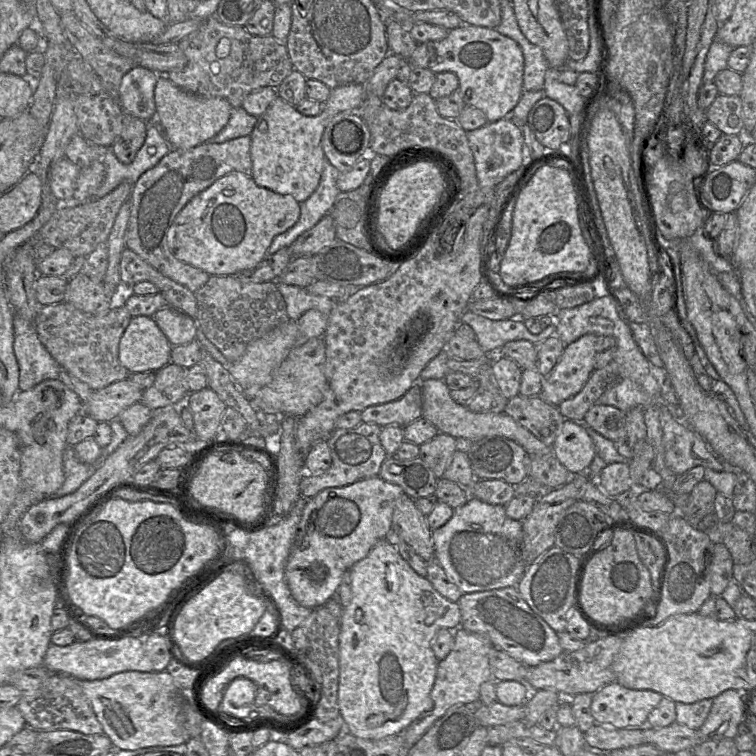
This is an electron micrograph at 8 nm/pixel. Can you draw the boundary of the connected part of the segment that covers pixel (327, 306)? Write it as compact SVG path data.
M277 282L277 286L284 298L287 315L294 321L310 309L329 315L336 303L335 300L327 296L311 294L299 286L287 285L282 282Z

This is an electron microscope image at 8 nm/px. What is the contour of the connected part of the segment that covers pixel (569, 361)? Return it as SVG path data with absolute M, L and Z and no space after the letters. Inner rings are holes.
M585 334L565 348L551 372L543 377L540 396L558 406L576 395L595 370L597 335Z

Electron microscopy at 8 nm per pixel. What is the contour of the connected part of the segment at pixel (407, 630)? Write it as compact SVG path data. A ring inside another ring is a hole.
M386 539L377 542L366 557L355 563L349 569L349 575L352 597L350 603L342 609L342 614L339 618L338 708L344 722L345 731L348 731L359 738L379 740L399 734L430 708L430 694L435 682L437 665L439 662L434 655L432 644L440 629L444 628L455 631L461 626L461 613L456 602L451 602L439 594L428 579L419 576L401 557L397 549Z

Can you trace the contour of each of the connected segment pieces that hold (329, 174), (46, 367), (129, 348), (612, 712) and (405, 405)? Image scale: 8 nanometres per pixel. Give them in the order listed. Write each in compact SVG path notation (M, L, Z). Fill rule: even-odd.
M325 157L318 187L308 199L300 203L300 217L295 225L273 239L268 255L277 253L281 248L289 247L302 233L315 226L331 211L340 193L337 187L339 174L338 169Z
M17 313L14 315L13 349L19 366L19 391L29 391L48 379L60 380L60 373L63 369L40 342L34 323Z
M132 317L119 343L118 356L129 373L158 371L171 362L173 346L152 317Z
M612 682L593 694L591 714L596 723L607 727L641 728L663 697L652 690L629 689Z
M421 382L412 385L401 398L369 406L360 414L363 422L374 423L381 428L388 425L405 427L422 417Z

